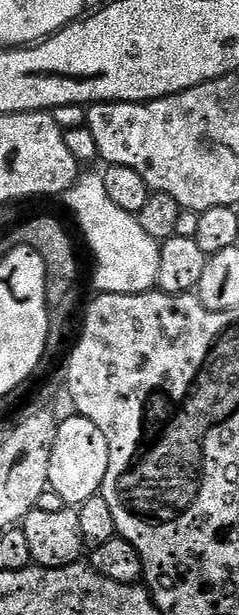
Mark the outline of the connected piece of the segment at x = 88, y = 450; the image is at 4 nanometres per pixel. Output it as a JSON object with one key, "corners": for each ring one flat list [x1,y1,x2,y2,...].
{"corners":[[71,414,68,420,60,419,58,425,53,454,49,458,47,482,50,491,56,492,64,505,78,506,102,493,105,474,109,470,109,446,105,442,105,434,101,434,95,423,84,416]]}

